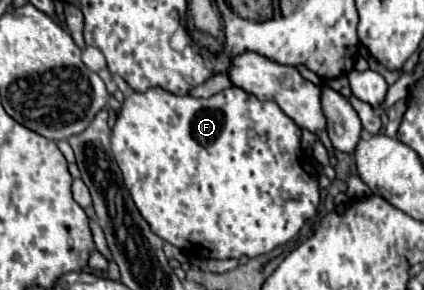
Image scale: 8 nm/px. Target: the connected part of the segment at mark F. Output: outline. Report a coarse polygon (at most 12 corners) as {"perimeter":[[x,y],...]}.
{"perimeter":[[239,87],[125,97],[113,155],[197,259],[257,257],[319,205],[301,129]]}

